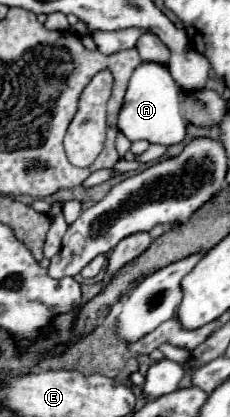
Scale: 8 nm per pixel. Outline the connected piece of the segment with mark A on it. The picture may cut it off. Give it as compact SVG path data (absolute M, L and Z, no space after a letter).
M142 63L130 77L124 105L118 115L118 129L130 139L140 141L146 139L148 143L160 145L176 145L186 139L186 123L180 113L180 97L178 87L170 71L158 63Z

